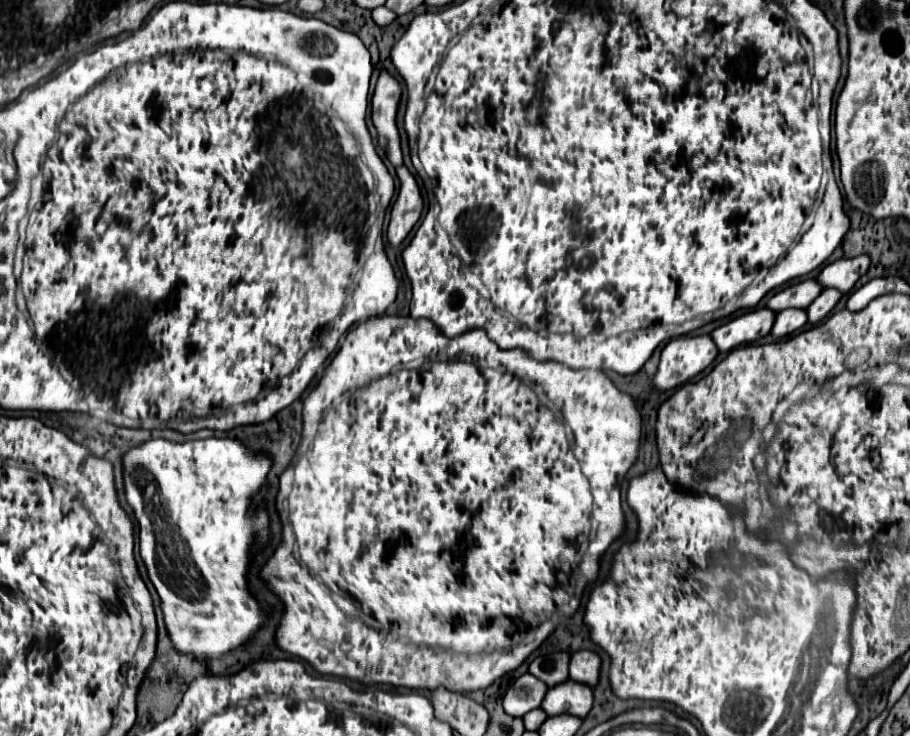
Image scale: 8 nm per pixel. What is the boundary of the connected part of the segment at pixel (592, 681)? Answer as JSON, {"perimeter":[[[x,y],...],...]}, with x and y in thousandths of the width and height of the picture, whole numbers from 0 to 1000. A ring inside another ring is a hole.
{"perimeter":[[[635,883],[629,889],[629,897],[626,897],[626,921],[646,932],[655,932],[659,921],[659,905],[662,905],[662,897],[655,886]]]}

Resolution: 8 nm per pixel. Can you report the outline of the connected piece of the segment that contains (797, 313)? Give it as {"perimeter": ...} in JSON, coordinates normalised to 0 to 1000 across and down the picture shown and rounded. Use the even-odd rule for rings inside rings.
{"perimeter":[[[864,418],[864,421],[855,424],[855,429],[853,429],[848,457],[862,459],[862,457],[879,448],[886,438],[888,438],[886,421],[881,421],[881,418]]]}

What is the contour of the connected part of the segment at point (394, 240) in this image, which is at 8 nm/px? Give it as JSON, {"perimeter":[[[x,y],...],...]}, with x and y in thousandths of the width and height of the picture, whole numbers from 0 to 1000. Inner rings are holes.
{"perimeter":[[[446,226],[435,228],[435,236],[440,242],[440,261],[429,288],[429,307],[426,307],[426,326],[431,334],[437,334],[455,310],[455,304],[462,299],[466,274],[462,266],[462,255],[455,245],[455,239],[448,234]]]}

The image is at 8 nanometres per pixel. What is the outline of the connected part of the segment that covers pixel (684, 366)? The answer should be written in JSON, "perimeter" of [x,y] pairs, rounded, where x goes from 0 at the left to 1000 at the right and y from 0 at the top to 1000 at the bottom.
{"perimeter":[[[780,457],[741,459],[727,476],[719,524],[723,530],[743,527],[776,503],[787,484],[789,473]]]}

